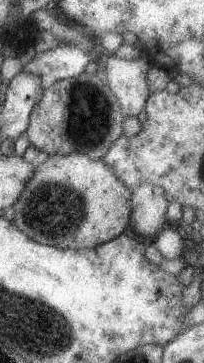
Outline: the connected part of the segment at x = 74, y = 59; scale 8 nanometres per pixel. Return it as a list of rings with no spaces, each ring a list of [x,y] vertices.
[[[60,45],[52,50],[38,52],[22,70],[54,80],[77,77],[86,70],[93,55],[76,45]]]

